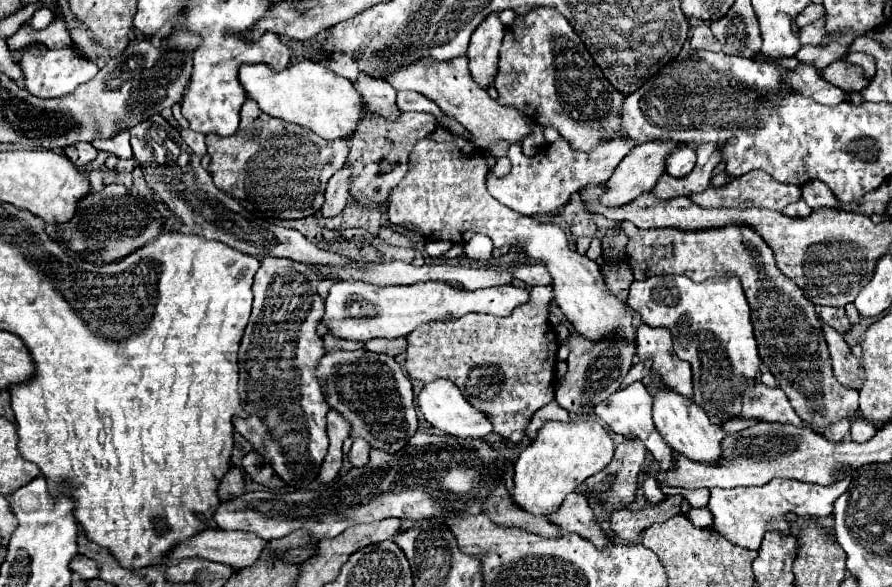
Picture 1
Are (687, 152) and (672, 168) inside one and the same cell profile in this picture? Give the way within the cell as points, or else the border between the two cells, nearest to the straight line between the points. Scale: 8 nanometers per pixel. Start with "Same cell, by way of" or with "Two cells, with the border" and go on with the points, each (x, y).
Same cell, by way of (679, 160)

